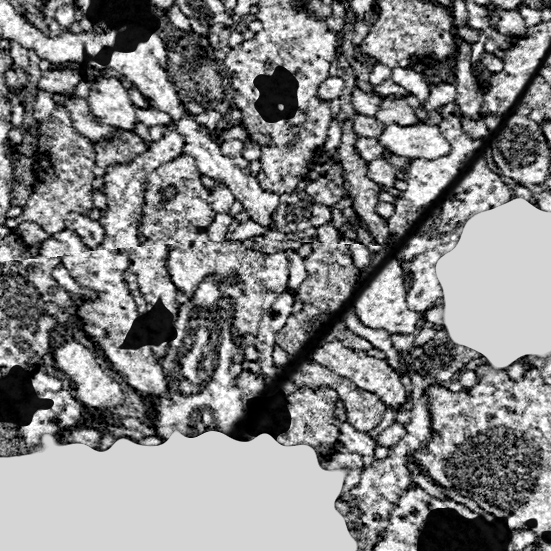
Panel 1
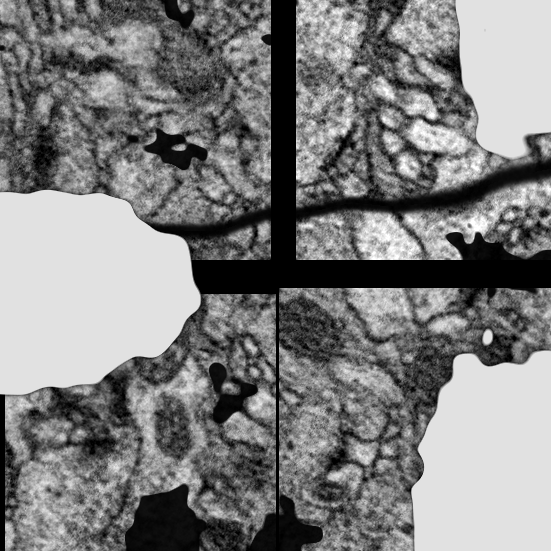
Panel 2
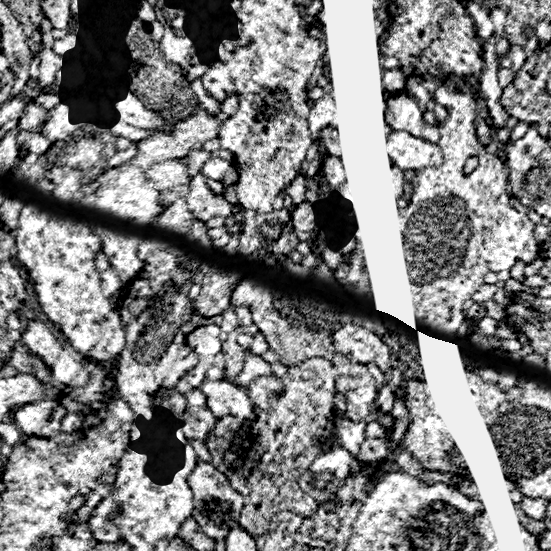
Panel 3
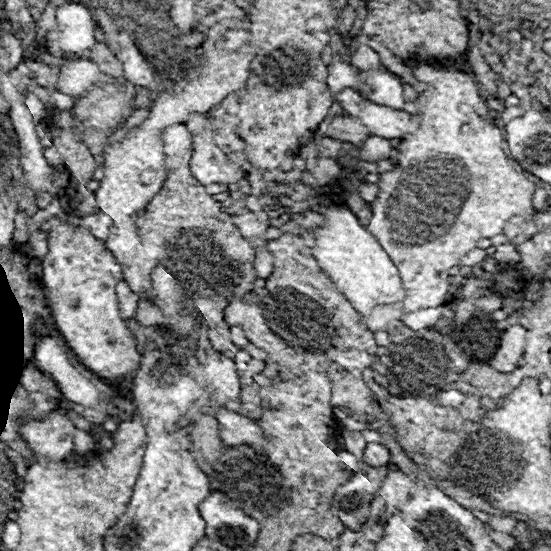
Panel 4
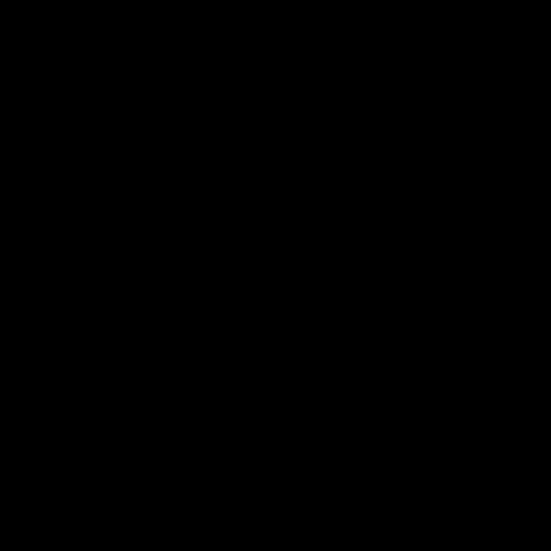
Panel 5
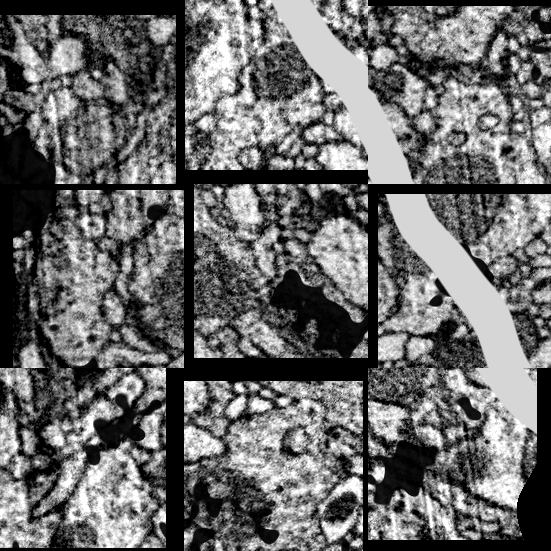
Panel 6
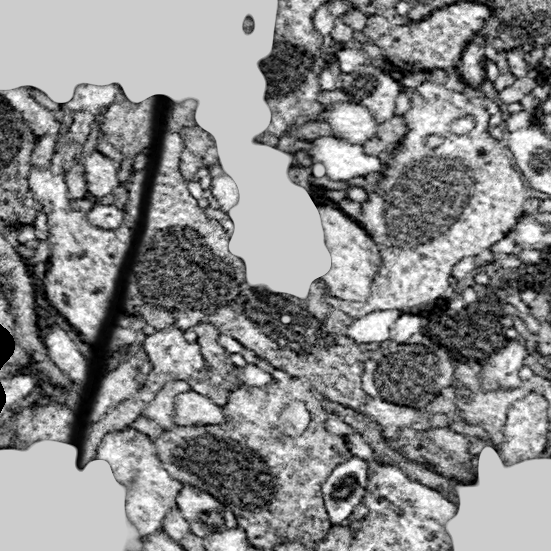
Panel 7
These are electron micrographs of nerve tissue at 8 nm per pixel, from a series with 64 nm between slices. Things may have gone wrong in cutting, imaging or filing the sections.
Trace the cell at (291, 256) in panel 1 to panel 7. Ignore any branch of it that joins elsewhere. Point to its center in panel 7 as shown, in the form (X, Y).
(227, 184)

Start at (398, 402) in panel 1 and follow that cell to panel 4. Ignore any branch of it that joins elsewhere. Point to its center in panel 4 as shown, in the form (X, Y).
(352, 360)

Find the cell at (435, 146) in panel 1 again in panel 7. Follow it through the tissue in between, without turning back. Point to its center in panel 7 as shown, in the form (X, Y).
(351, 122)

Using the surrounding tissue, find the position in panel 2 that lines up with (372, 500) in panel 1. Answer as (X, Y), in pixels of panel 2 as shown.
(370, 510)

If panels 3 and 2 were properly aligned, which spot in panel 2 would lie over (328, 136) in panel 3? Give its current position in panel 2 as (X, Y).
(380, 108)

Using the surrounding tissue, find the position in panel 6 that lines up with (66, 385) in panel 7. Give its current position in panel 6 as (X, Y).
(2, 390)

